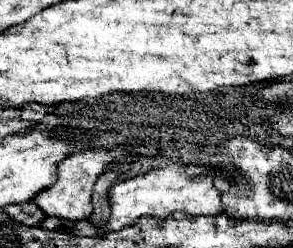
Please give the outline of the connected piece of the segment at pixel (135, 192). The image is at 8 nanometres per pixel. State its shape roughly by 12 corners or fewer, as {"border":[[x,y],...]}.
{"border":[[203,165],[153,169],[109,189],[119,231],[139,217],[221,213]]}

